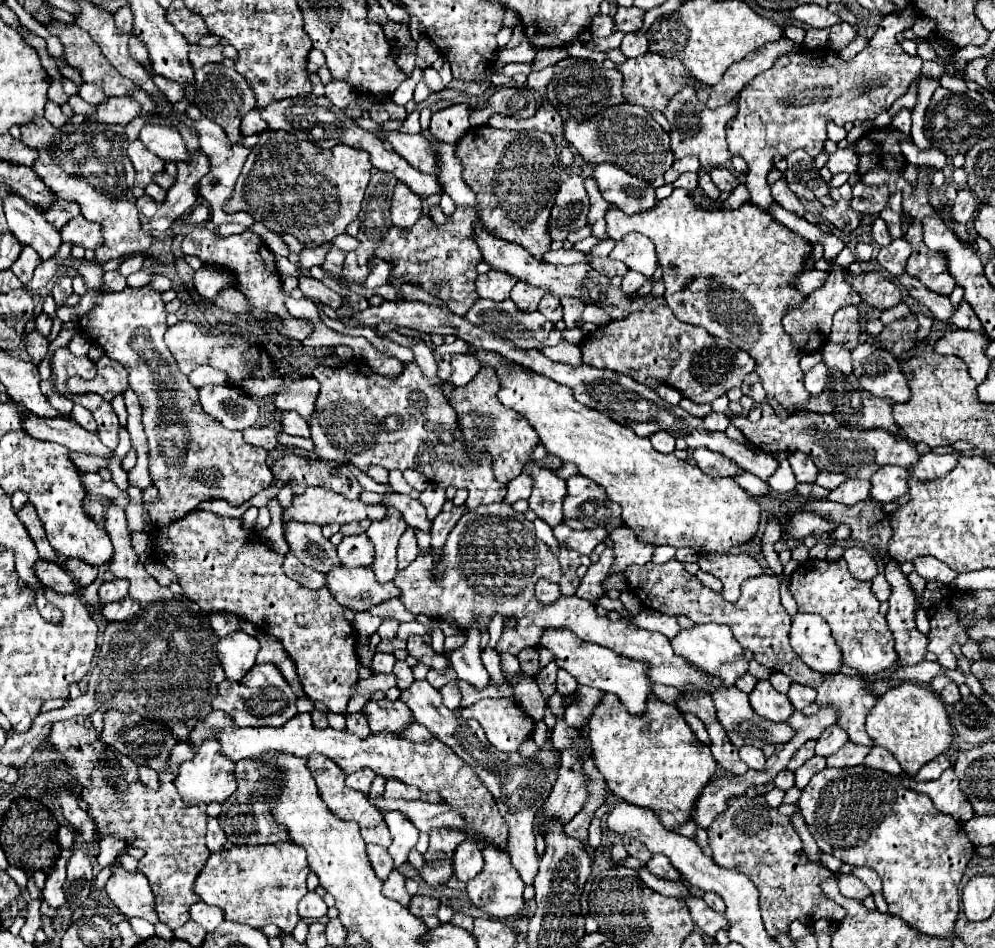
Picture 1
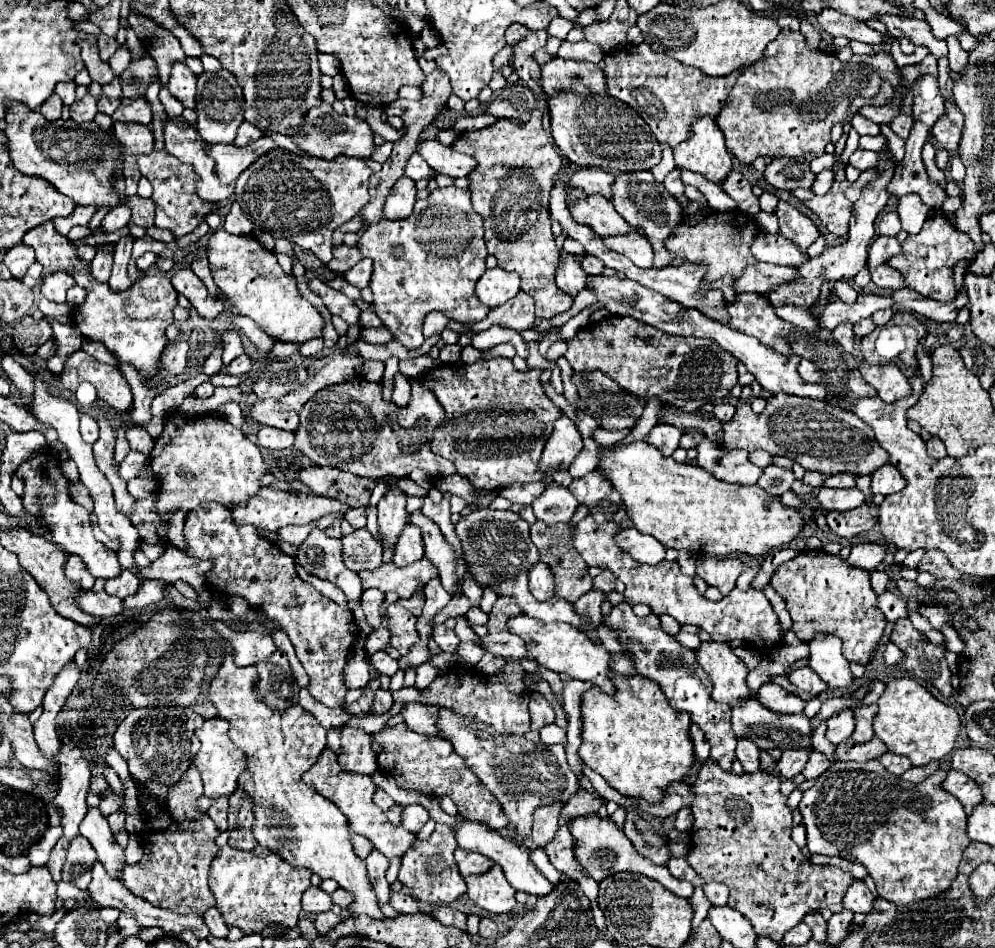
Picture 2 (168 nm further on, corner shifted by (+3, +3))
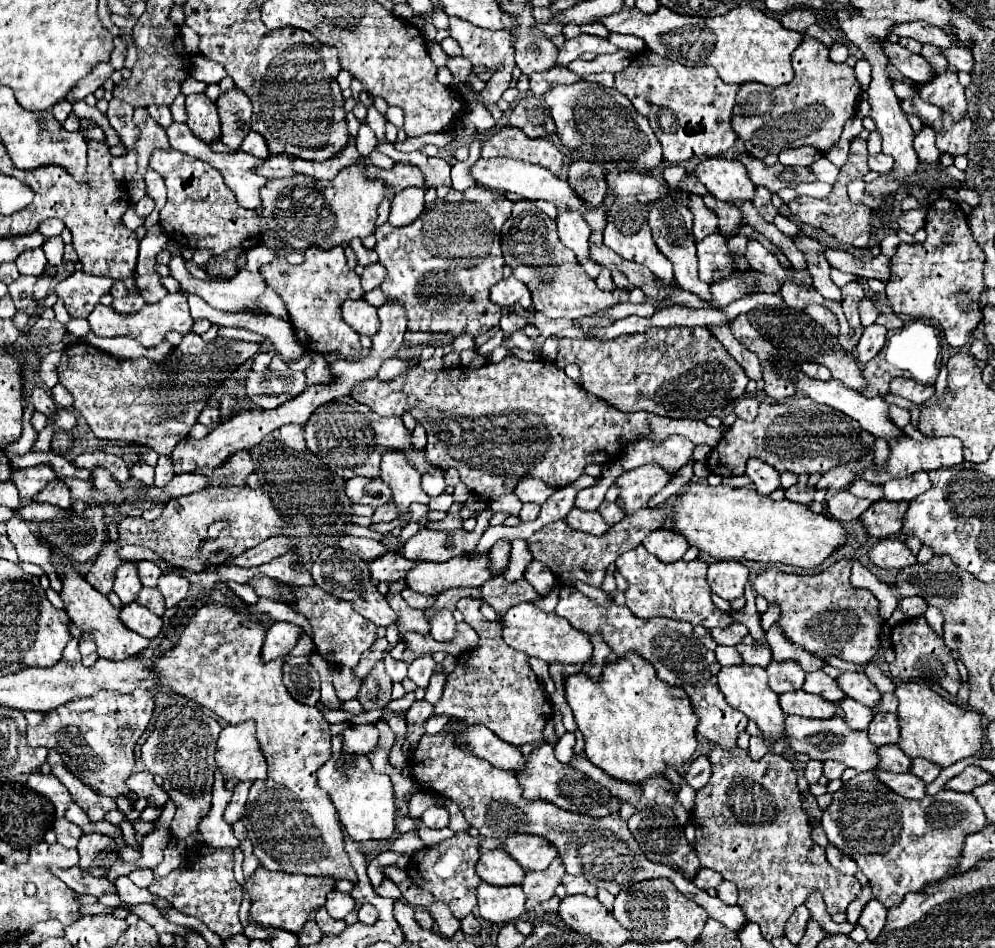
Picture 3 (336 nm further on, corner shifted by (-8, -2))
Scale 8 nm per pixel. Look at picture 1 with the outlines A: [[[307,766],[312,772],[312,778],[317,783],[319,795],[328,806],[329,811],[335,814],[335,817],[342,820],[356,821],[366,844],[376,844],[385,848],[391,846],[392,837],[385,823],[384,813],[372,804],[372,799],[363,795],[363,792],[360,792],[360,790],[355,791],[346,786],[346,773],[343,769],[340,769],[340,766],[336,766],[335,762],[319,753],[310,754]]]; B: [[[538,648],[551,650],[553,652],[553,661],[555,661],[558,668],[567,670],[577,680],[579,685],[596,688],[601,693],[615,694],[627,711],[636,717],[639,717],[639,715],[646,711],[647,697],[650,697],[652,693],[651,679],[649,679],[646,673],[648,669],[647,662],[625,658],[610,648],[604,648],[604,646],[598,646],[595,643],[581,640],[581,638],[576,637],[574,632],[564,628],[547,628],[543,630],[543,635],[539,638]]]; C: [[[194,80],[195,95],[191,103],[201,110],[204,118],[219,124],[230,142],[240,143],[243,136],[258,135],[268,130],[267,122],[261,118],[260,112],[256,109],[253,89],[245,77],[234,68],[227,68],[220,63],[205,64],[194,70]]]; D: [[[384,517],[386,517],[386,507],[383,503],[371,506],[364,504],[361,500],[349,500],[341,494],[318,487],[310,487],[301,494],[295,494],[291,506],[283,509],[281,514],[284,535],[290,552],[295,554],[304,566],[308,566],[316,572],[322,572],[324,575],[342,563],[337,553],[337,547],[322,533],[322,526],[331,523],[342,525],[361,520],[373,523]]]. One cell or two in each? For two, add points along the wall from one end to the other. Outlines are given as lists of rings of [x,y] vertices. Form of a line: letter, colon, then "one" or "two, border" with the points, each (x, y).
A: one
B: one
C: two, border (255, 109), (251, 109), (240, 121), (239, 129), (242, 136)
D: two, border (283, 523), (293, 520), (315, 523), (321, 527)

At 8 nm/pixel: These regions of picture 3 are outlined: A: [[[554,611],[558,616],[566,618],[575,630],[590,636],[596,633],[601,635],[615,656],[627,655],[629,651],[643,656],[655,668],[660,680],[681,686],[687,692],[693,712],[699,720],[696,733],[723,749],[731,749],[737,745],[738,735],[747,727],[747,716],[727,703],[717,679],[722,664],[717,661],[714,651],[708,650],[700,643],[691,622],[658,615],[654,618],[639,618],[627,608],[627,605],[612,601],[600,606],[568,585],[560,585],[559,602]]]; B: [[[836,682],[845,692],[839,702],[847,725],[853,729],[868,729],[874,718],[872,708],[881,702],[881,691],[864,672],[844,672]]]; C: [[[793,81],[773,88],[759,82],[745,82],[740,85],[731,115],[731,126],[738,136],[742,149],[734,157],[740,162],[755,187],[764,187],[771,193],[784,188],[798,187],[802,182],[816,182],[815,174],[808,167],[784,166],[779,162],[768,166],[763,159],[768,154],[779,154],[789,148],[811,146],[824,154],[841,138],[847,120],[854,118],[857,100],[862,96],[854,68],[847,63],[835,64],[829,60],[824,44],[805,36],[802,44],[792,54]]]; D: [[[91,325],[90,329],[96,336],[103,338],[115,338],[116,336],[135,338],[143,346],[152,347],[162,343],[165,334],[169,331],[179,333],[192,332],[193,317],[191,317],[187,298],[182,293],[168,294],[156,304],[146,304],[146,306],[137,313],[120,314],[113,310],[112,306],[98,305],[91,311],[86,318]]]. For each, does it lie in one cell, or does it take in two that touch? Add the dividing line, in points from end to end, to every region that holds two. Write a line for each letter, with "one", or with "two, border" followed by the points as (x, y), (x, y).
A: one
B: two, border (845, 695), (849, 695), (870, 709)
C: two, border (741, 149), (752, 155), (762, 160)
D: one

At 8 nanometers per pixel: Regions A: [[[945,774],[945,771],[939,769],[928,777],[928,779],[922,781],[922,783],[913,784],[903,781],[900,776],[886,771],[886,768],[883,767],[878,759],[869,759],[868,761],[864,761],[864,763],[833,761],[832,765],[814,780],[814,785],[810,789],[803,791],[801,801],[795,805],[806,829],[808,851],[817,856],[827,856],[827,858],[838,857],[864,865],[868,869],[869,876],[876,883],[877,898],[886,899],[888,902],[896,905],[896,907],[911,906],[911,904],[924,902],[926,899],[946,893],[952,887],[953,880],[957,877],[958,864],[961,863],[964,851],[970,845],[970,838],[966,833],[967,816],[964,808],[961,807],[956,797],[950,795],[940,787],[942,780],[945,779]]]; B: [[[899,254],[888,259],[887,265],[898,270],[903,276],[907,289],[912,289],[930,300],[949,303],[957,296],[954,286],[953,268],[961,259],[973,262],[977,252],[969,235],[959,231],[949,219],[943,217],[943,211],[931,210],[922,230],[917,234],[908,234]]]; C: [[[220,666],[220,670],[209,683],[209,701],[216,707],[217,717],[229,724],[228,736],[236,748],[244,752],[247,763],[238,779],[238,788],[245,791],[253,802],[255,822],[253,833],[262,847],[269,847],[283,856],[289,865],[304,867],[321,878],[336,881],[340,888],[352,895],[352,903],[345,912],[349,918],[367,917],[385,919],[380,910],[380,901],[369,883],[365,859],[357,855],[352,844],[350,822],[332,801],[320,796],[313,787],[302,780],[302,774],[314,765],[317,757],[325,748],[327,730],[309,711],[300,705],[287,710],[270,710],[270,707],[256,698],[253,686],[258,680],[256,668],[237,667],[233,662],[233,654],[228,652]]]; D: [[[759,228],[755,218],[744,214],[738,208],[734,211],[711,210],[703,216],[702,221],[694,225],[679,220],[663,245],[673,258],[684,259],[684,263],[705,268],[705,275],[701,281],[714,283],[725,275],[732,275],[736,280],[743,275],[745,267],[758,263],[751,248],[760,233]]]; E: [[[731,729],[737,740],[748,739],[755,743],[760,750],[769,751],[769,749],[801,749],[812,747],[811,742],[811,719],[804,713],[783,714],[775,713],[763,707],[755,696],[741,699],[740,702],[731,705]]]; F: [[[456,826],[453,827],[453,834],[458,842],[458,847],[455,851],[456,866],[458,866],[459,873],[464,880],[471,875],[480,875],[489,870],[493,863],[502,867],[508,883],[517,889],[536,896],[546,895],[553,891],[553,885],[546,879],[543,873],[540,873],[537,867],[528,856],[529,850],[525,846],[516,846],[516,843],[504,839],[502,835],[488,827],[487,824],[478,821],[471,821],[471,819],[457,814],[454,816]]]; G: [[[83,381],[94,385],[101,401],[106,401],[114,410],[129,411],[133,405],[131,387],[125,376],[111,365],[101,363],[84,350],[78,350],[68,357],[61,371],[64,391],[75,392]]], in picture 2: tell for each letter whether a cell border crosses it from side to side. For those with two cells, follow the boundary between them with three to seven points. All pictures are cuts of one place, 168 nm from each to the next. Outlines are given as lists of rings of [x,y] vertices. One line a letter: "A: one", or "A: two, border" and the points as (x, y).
A: one
B: one
C: one
D: one
E: one
F: two, border (458, 846), (467, 850), (475, 850), (493, 862)
G: one

